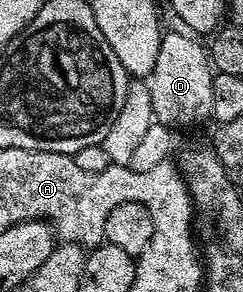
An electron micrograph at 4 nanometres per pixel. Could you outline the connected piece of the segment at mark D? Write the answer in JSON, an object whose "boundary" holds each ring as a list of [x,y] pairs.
{"boundary":[[[168,31],[161,37],[158,59],[148,78],[154,120],[164,126],[194,126],[212,118],[214,68],[207,49],[187,33]]]}

